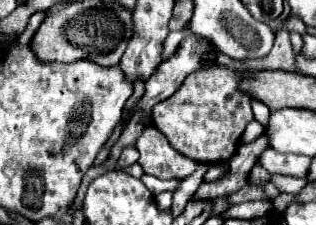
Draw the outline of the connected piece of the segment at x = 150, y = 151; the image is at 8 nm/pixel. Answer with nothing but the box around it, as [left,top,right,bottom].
[135,125,211,179]

